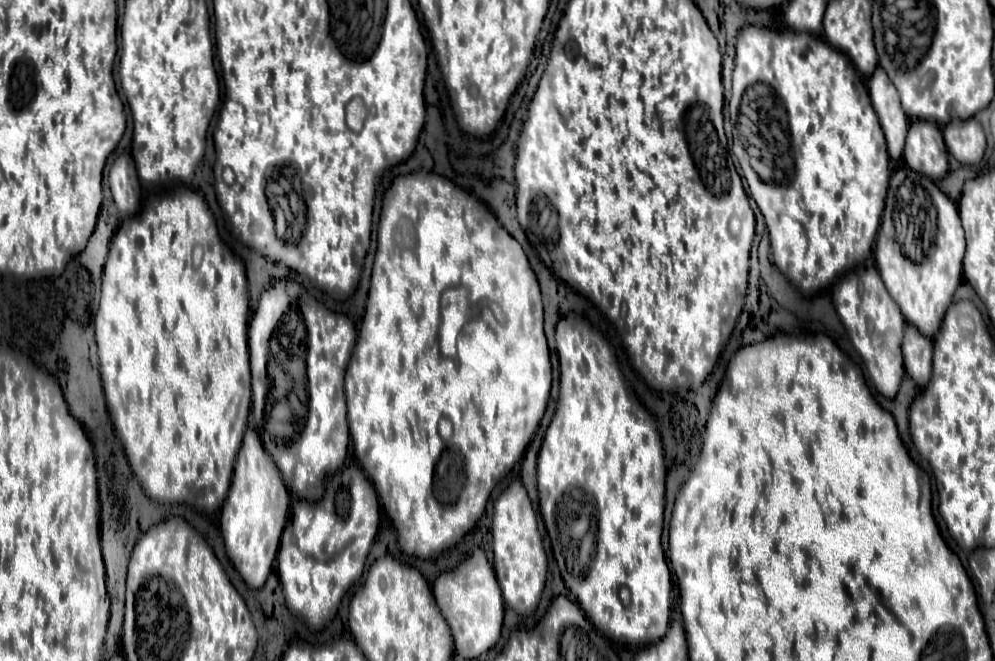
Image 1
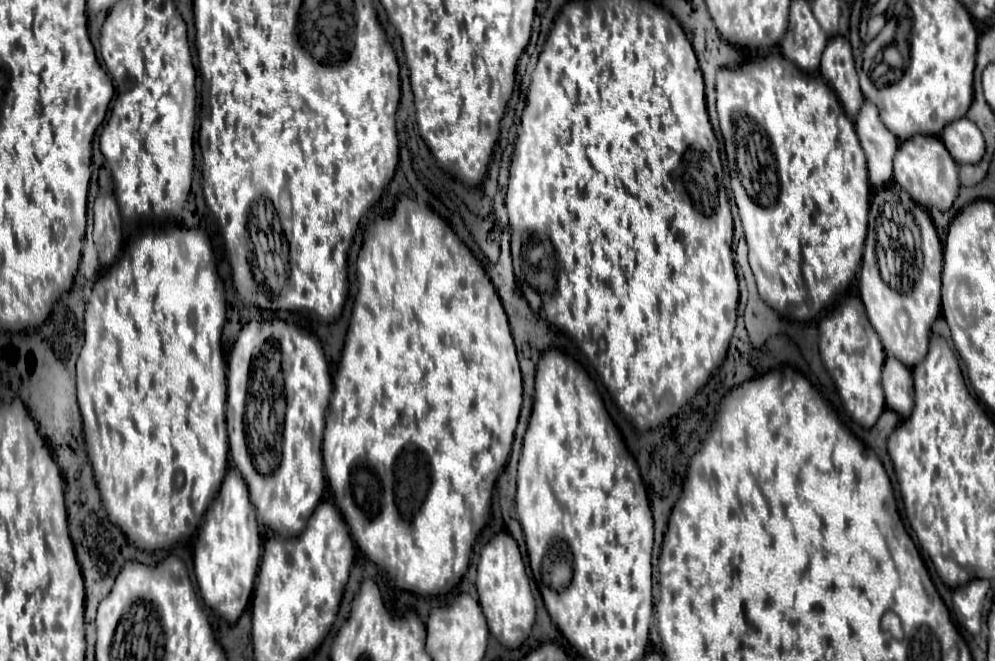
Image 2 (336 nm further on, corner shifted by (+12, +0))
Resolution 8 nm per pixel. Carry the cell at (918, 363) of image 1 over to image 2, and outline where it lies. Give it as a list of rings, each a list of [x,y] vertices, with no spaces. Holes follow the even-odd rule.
[[[887,357],[883,367],[883,391],[887,409],[895,411],[901,419],[913,411],[913,377],[911,371],[897,361],[895,357]]]

